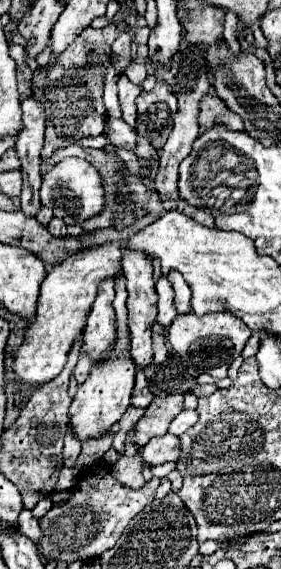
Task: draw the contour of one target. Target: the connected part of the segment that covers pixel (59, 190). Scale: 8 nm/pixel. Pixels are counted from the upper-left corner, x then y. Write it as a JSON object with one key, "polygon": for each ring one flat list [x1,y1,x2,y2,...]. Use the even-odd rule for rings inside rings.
{"polygon":[[64,158,42,178,40,186,42,206,50,208,54,216,64,220,68,226,82,224,84,220,100,214,104,208,104,196,106,192,102,188,102,178,98,170,88,160,82,158]]}

